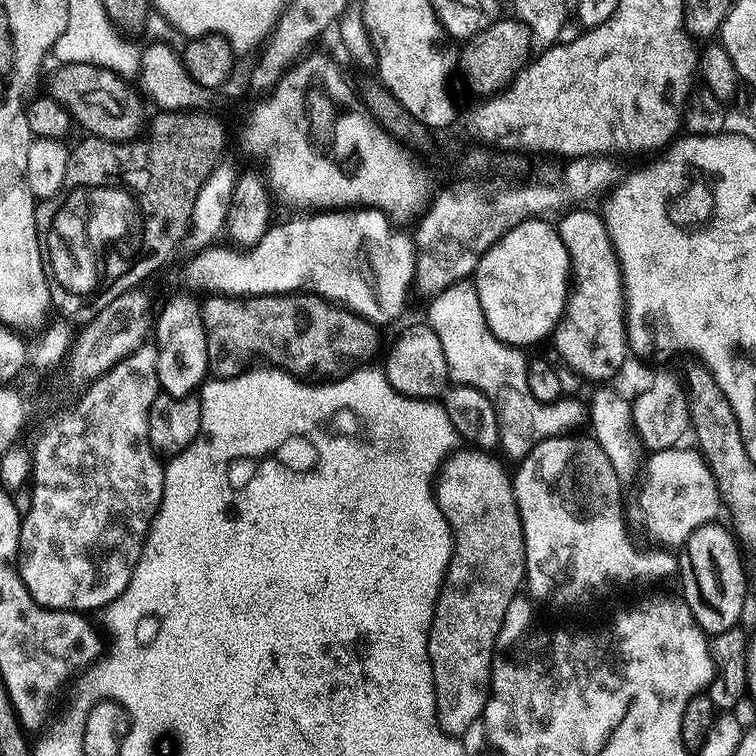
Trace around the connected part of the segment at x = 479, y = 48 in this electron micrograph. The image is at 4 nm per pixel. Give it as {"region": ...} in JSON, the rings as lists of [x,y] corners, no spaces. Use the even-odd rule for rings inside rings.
{"region":[[[517,18],[504,19],[497,19],[495,24],[482,30],[477,36],[471,36],[461,47],[464,49],[458,52],[459,71],[460,68],[464,71],[464,80],[468,83],[469,90],[477,92],[480,98],[503,92],[525,68],[533,55],[534,36],[529,26]]]}

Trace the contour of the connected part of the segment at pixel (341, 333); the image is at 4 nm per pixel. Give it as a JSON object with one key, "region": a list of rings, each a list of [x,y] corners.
{"region":[[[212,294],[203,301],[200,313],[206,330],[208,371],[216,378],[239,376],[253,362],[263,362],[289,372],[295,378],[315,378],[320,382],[331,382],[341,376],[349,376],[357,368],[371,365],[380,348],[377,325],[341,304],[333,304],[330,300],[311,294],[245,297]]]}

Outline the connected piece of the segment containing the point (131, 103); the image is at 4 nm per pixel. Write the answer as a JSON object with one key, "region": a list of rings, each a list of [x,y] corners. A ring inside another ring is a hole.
{"region":[[[60,64],[52,80],[50,96],[68,112],[75,123],[85,128],[89,137],[103,140],[135,139],[146,124],[144,108],[129,81],[117,72],[93,64]],[[141,127],[141,128],[140,128]]]}

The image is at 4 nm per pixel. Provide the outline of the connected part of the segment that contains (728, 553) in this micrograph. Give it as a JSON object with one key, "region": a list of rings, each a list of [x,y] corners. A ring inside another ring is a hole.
{"region":[[[718,522],[704,524],[688,538],[684,550],[688,552],[688,560],[692,576],[700,596],[687,597],[692,617],[698,622],[705,635],[713,636],[735,627],[740,621],[743,605],[748,599],[746,593],[746,576],[739,545],[731,531]]]}

